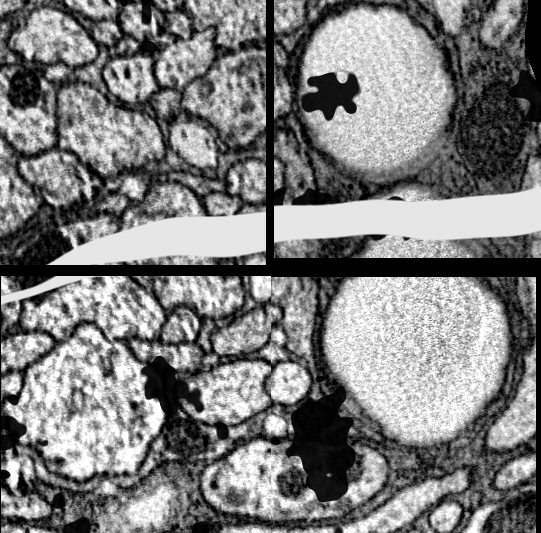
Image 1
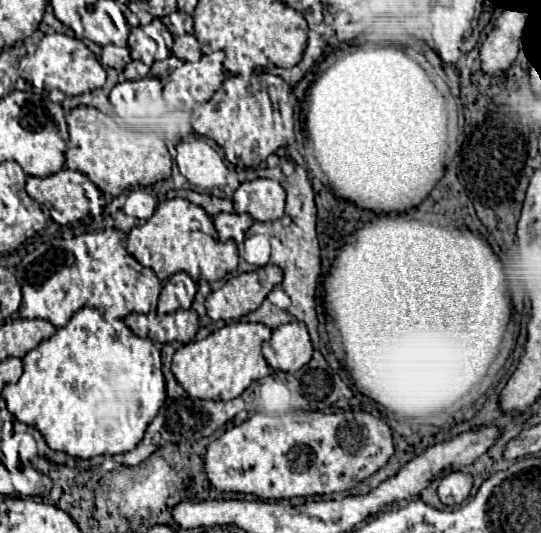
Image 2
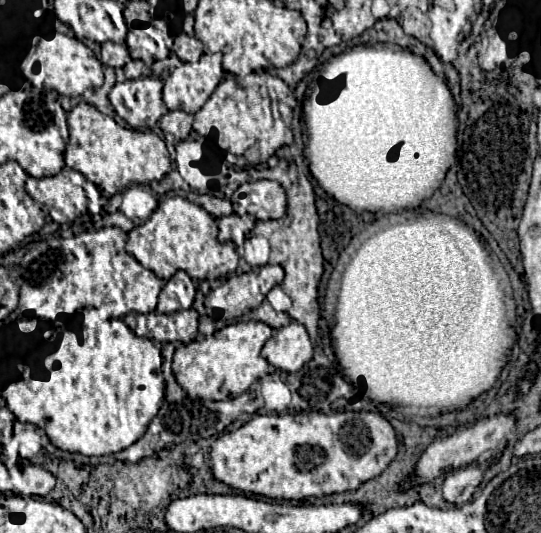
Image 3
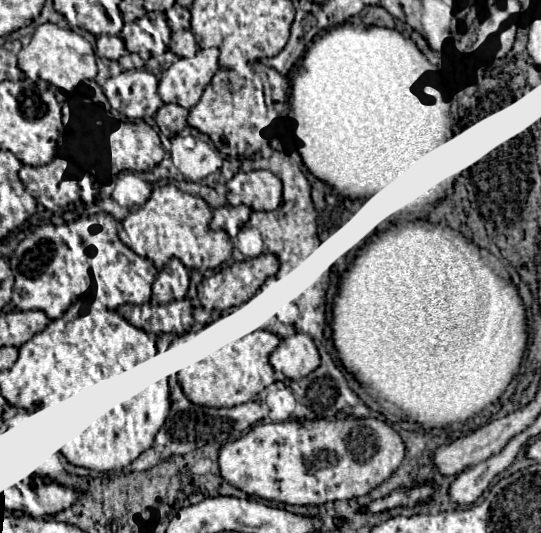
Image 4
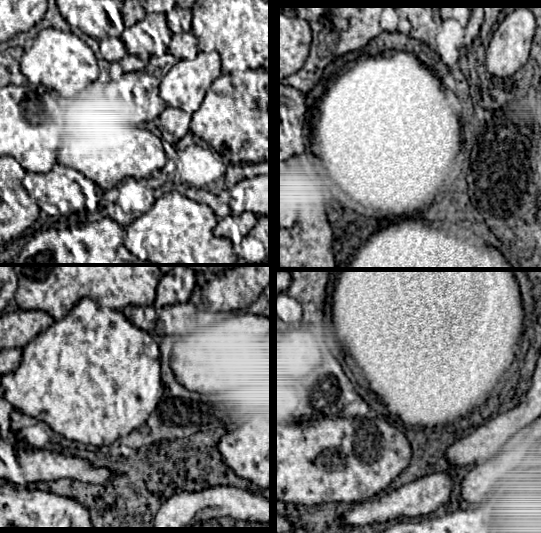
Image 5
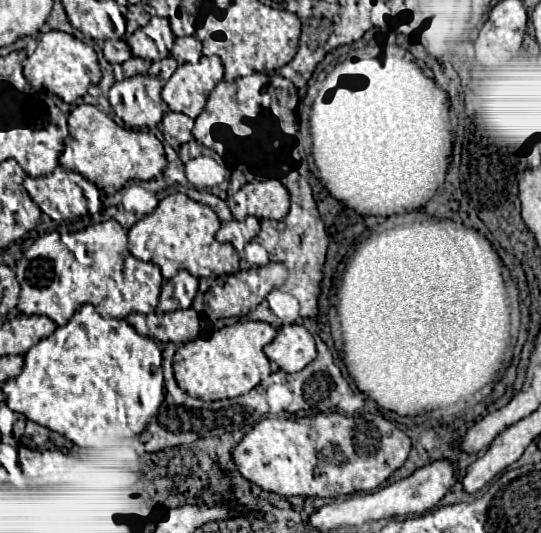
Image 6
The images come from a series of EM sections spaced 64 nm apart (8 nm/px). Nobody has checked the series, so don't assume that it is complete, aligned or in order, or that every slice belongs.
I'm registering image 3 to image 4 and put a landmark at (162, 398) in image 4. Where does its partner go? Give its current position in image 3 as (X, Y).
(156, 389)

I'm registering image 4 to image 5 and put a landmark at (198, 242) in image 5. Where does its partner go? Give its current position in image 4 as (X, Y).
(194, 234)

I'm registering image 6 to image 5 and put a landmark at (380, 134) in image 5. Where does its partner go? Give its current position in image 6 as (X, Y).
(371, 127)

